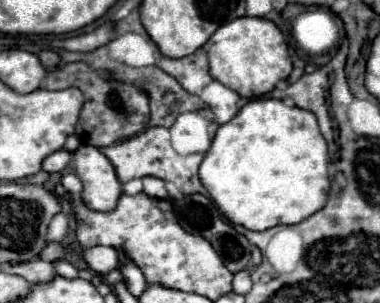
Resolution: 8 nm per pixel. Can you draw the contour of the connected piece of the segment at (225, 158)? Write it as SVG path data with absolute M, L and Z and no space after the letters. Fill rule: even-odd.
M256 98L246 102L240 112L216 130L210 150L200 164L200 182L226 216L228 222L248 230L268 230L278 224L298 224L318 212L330 190L328 178L328 148L318 130L316 116L298 106L288 106L276 98Z

